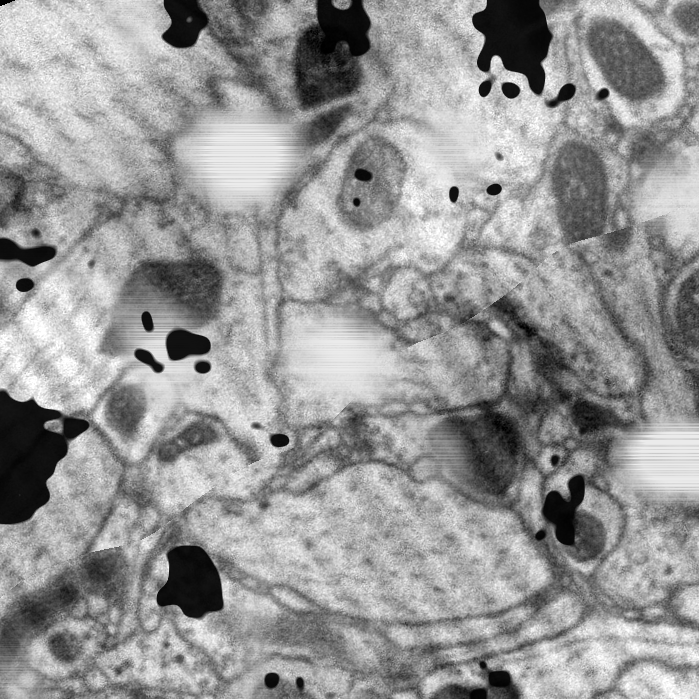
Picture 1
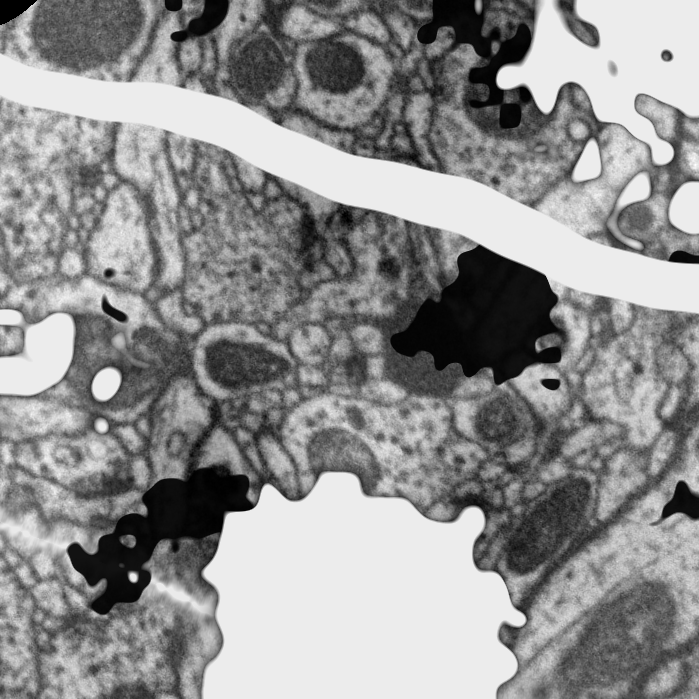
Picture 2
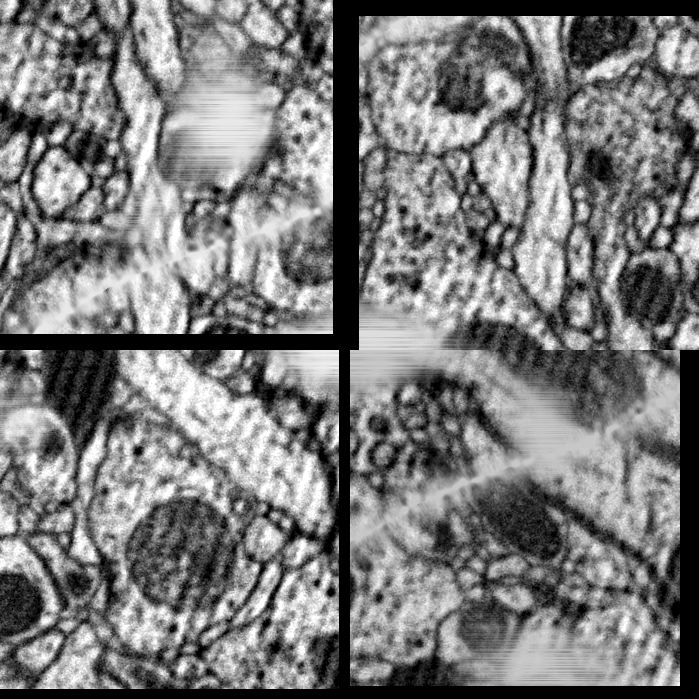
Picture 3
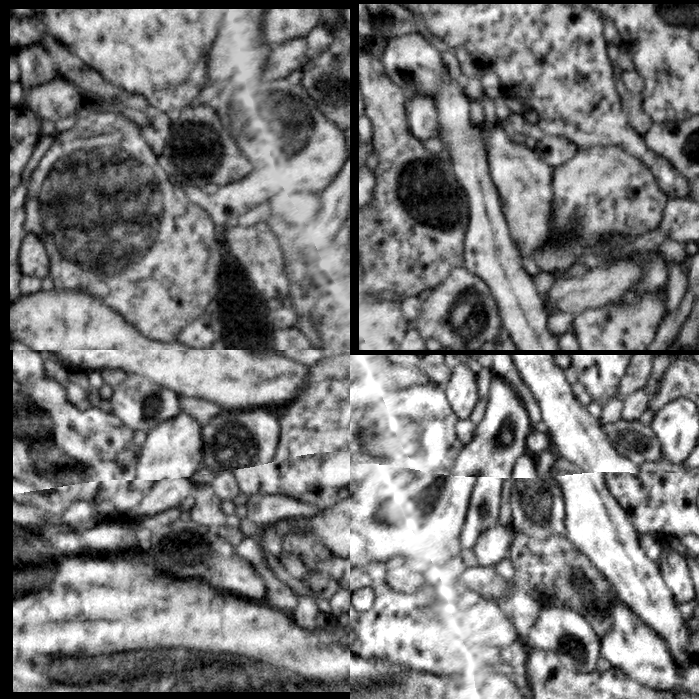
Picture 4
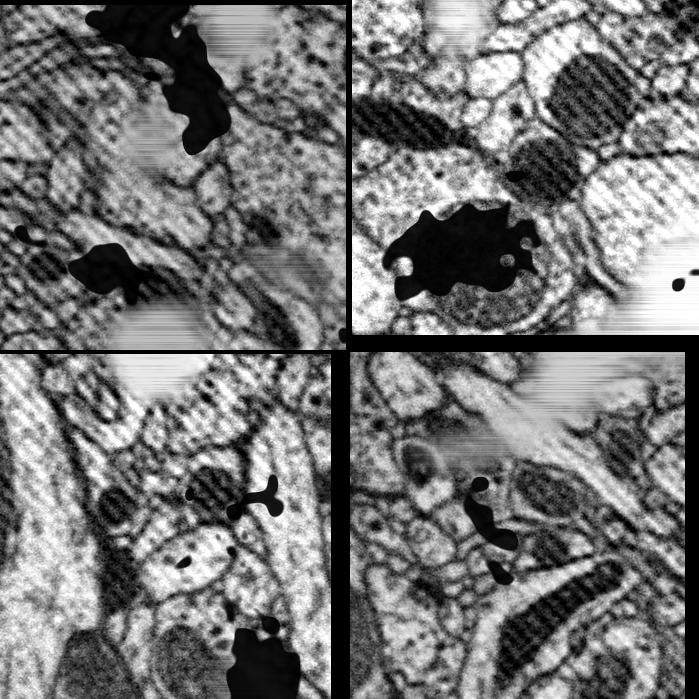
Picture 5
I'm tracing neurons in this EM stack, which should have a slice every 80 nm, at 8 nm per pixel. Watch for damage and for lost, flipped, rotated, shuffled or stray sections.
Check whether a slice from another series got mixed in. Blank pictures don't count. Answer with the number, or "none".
1

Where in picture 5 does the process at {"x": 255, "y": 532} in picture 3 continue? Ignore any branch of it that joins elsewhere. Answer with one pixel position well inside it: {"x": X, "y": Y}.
{"x": 428, "y": 328}

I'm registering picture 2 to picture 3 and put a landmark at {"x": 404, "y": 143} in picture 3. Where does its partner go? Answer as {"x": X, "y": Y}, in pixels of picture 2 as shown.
{"x": 26, "y": 293}

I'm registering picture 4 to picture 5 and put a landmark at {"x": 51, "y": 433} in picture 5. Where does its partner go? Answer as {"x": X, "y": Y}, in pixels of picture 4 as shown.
{"x": 251, "y": 610}

